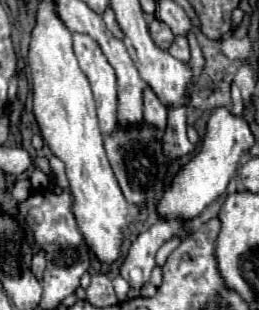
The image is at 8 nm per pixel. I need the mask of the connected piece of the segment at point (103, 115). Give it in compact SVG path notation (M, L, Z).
M73 33L73 49L77 55L79 67L91 85L101 131L107 133L117 123L117 79L115 79L115 71L107 63L105 55L101 53L101 47L89 35Z

